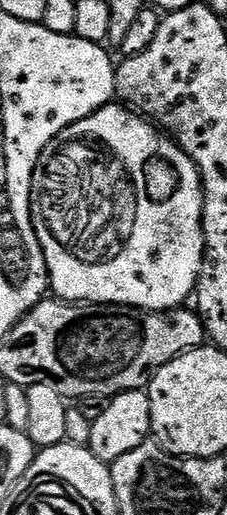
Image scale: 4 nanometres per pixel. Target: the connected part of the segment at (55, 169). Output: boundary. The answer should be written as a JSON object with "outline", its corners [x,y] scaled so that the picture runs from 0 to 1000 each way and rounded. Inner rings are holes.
{"outline":[[[476,202],[352,231],[352,239],[308,243],[185,295],[132,365],[132,423],[220,528],[220,561],[251,583],[383,592],[559,592],[568,600],[727,608],[806,598],[833,586],[819,583],[833,577],[841,583],[872,559],[872,536],[890,532],[907,503],[907,458],[890,447],[890,344],[837,303],[727,256],[700,254],[648,229],[533,202]]]}

